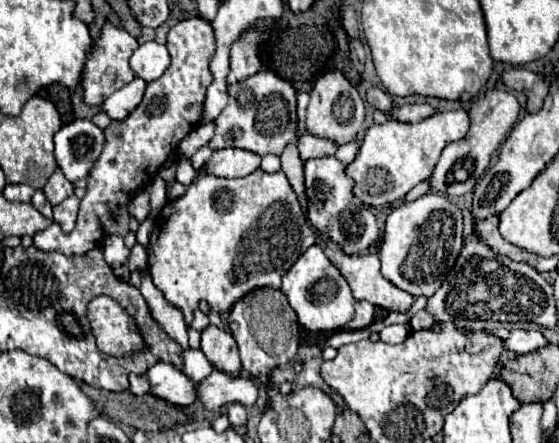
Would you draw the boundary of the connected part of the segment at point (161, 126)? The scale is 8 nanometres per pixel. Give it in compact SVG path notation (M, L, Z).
M187 18L177 22L169 34L167 34L167 50L171 56L171 66L165 70L165 74L153 82L147 84L143 102L121 122L111 122L109 128L105 128L105 150L101 154L101 158L97 160L97 166L91 170L89 174L89 184L87 184L87 196L81 200L81 208L79 208L79 216L77 216L77 226L71 234L63 234L61 228L53 222L49 228L45 228L43 232L37 232L33 236L33 246L41 252L61 252L61 254L85 254L87 250L91 250L93 246L97 246L103 236L107 234L119 234L125 236L129 232L129 214L127 214L127 204L129 200L135 196L135 192L147 184L161 168L161 164L165 162L167 156L175 154L177 142L181 142L181 138L201 122L201 104L205 98L205 90L207 86L213 82L213 72L209 68L209 62L215 54L215 34L209 22L201 20L201 18Z

